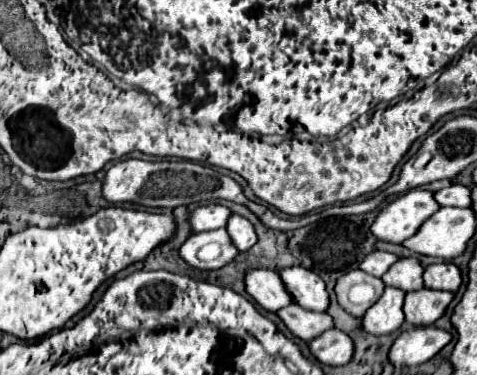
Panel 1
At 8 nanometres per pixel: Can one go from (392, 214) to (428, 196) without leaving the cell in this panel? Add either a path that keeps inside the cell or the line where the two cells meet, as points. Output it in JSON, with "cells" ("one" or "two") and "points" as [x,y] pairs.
{"cells":"one","points":[[399,205]]}

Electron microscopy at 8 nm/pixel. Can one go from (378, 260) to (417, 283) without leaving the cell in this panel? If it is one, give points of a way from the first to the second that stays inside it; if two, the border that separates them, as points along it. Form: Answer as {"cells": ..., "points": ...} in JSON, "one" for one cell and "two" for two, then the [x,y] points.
{"cells":"two","points":[[381,278],[391,268],[391,265],[394,265],[400,258]]}

